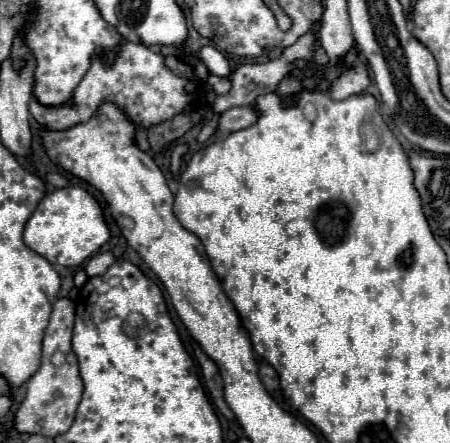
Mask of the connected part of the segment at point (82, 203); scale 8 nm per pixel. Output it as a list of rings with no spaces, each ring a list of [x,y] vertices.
[[[68,186],[46,194],[24,228],[24,242],[30,250],[44,256],[50,264],[66,268],[82,266],[102,244],[108,242],[108,238],[110,230],[98,202],[82,186]]]

